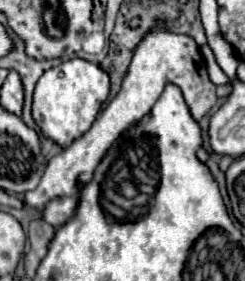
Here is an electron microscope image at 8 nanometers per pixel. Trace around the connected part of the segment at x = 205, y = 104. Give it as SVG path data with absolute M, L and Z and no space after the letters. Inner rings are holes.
M158 24L158 28L146 34L146 38L140 42L118 96L98 114L92 128L82 138L72 142L68 148L64 148L58 156L54 156L48 162L46 172L40 184L36 186L36 190L26 194L26 200L24 200L26 206L42 212L46 204L54 198L78 196L80 184L86 186L92 180L94 170L98 162L104 158L104 154L114 146L118 138L122 138L132 126L136 126L144 116L150 114L152 106L156 104L158 96L168 84L174 84L182 90L182 96L194 120L200 120L218 100L216 86L208 80L206 62L200 50L196 48L196 42L190 36L170 34L164 30L164 26ZM210 90L212 90L212 102L210 102Z

